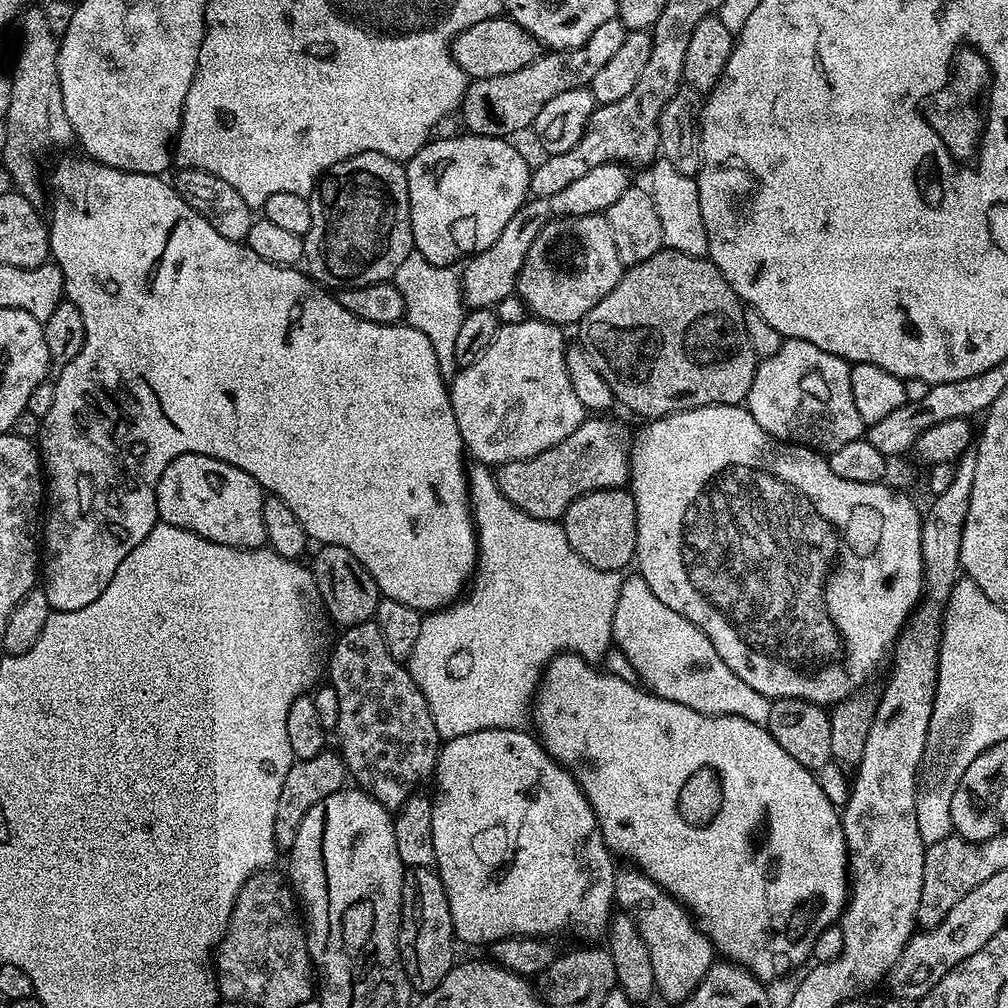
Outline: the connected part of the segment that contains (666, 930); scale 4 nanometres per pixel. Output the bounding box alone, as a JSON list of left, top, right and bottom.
[614,866,714,1005]

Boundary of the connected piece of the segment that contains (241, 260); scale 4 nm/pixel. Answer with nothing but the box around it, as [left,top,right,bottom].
[38,156,478,614]

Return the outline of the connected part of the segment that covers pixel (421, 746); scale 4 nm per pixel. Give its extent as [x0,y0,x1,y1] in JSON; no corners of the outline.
[326,619,442,810]

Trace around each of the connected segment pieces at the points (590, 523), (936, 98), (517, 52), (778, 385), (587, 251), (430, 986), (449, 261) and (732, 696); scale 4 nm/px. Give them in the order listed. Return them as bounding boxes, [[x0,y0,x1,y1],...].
[[562,487,636,572],[923,47,992,162],[452,15,542,80],[746,339,866,454],[515,215,625,326],[400,867,453,994],[407,136,530,265],[612,574,772,725]]

